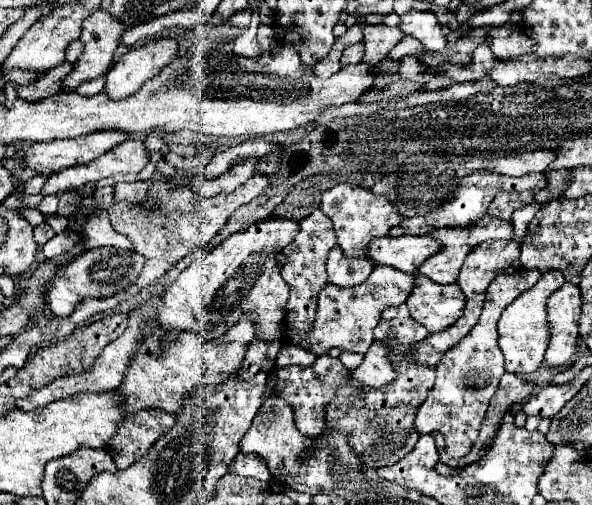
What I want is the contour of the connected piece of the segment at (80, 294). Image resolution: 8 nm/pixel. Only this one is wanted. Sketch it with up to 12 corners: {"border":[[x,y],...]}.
{"border":[[88,249],[56,271],[48,307],[68,317],[82,299],[130,287],[144,259]]}

